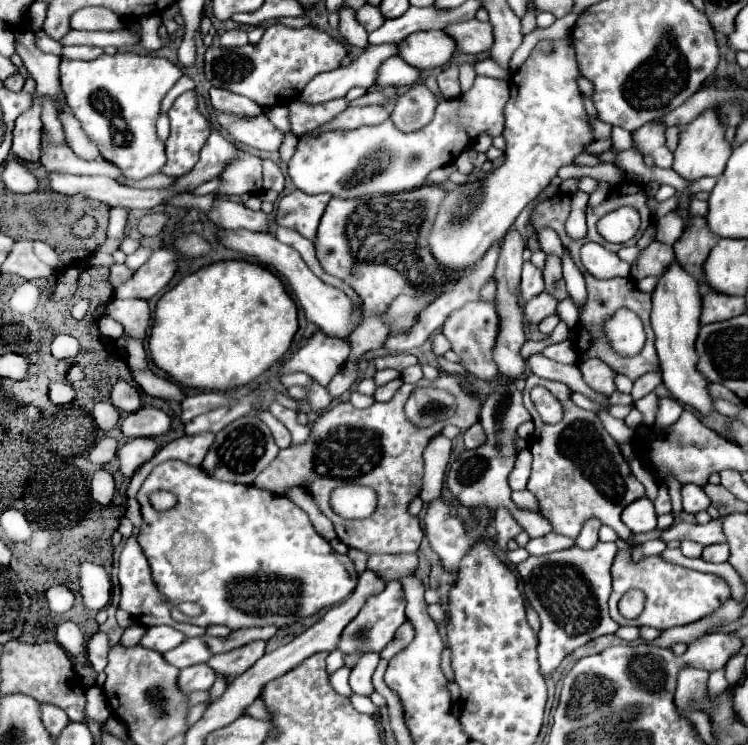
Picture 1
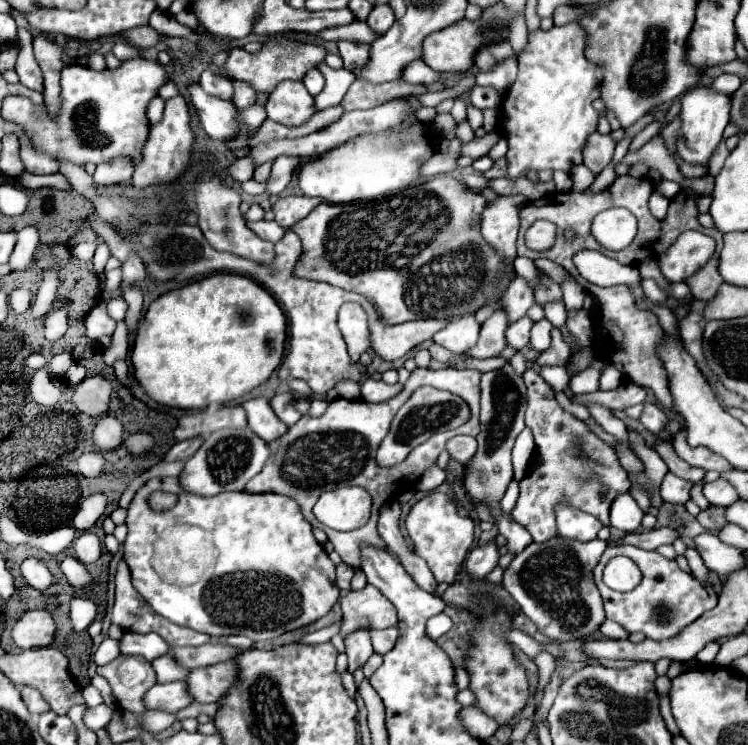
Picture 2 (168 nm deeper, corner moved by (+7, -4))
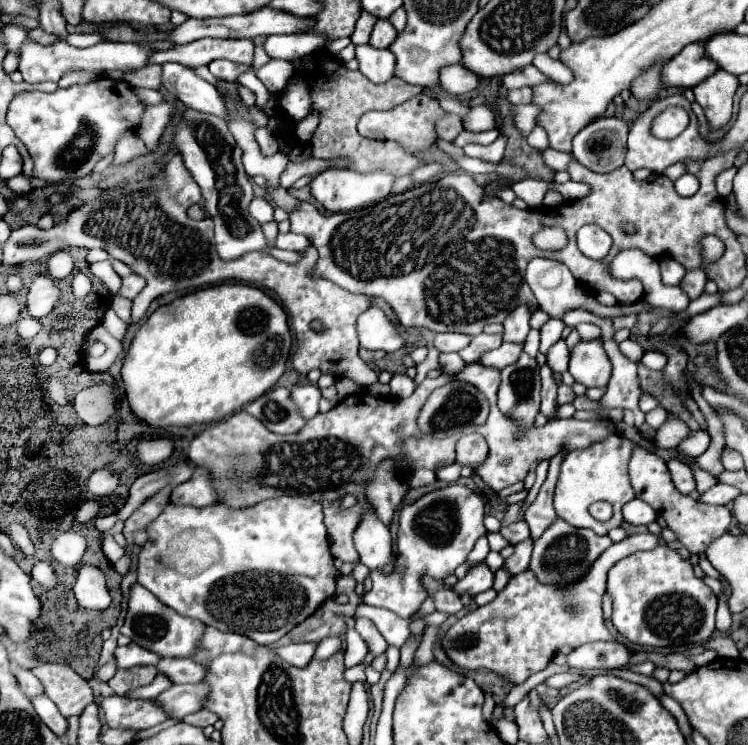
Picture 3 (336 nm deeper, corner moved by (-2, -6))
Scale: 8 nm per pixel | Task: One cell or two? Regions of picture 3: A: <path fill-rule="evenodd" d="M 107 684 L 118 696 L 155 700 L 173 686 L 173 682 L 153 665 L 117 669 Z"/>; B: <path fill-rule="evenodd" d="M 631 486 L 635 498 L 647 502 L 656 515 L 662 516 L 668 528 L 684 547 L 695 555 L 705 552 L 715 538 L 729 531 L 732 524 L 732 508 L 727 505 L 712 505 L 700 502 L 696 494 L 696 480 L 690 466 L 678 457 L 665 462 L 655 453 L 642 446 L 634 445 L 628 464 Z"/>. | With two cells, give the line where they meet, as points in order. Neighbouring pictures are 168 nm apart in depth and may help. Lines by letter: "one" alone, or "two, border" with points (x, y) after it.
A: two, border (158, 671), (149, 683), (133, 689), (127, 696)
B: two, border (667, 462), (666, 467), (672, 484), (681, 493), (693, 495)

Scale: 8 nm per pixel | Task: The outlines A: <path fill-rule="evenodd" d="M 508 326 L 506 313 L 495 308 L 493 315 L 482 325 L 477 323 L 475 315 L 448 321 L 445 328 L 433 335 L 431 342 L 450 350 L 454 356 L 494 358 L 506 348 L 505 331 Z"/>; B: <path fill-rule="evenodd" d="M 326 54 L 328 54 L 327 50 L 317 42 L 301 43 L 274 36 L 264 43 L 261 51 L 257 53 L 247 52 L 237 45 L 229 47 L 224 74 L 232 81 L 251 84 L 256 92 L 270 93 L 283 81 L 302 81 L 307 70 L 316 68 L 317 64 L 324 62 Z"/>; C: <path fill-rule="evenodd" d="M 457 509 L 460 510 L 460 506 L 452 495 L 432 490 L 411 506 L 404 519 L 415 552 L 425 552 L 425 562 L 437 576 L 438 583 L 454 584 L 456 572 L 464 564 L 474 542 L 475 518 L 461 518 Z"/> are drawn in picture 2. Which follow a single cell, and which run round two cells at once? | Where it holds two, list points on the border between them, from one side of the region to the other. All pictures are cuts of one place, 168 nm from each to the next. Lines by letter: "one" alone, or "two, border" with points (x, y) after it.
A: two, border (481, 325), (474, 345), (464, 354)
B: one
C: one

